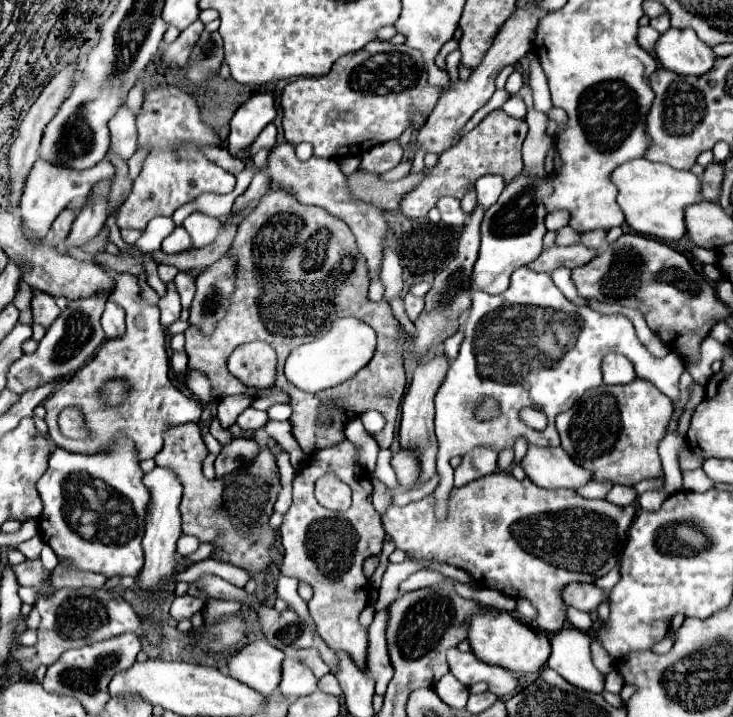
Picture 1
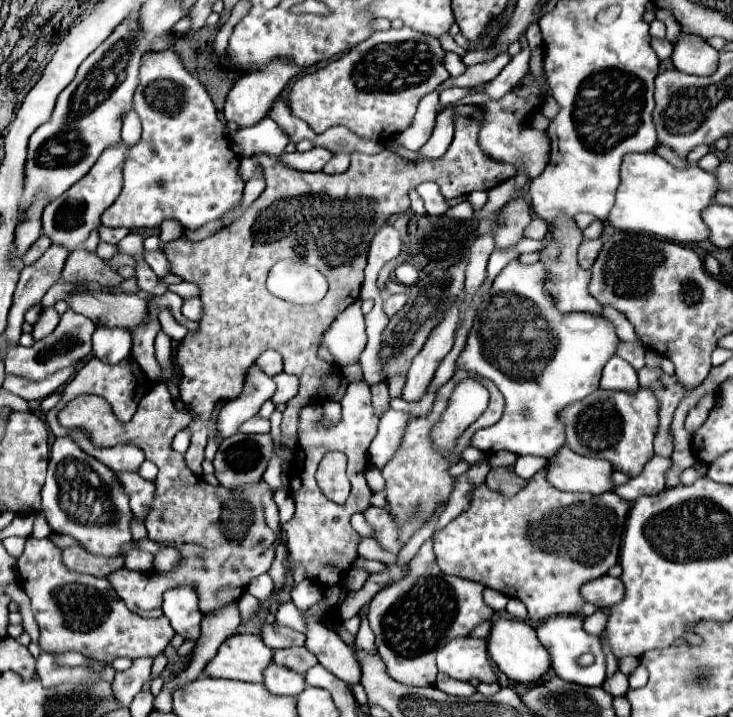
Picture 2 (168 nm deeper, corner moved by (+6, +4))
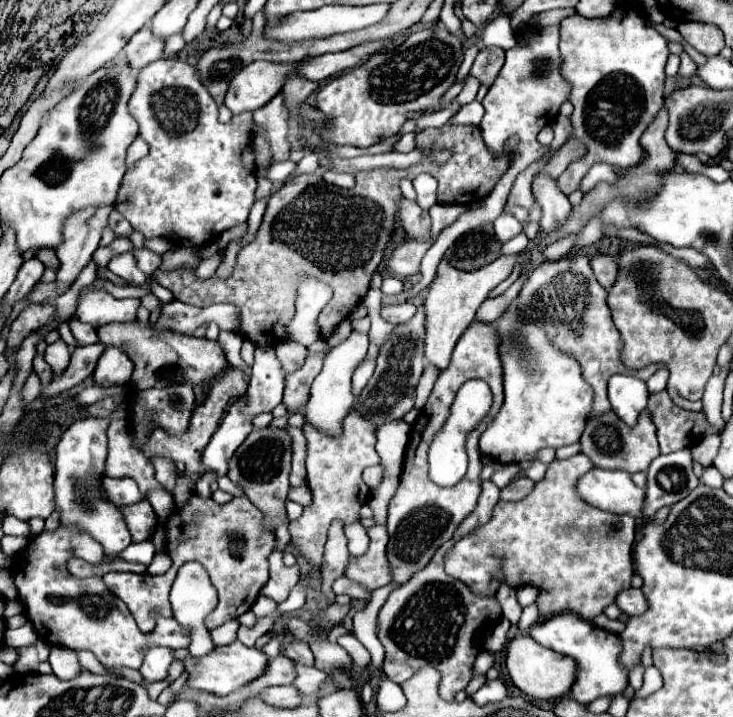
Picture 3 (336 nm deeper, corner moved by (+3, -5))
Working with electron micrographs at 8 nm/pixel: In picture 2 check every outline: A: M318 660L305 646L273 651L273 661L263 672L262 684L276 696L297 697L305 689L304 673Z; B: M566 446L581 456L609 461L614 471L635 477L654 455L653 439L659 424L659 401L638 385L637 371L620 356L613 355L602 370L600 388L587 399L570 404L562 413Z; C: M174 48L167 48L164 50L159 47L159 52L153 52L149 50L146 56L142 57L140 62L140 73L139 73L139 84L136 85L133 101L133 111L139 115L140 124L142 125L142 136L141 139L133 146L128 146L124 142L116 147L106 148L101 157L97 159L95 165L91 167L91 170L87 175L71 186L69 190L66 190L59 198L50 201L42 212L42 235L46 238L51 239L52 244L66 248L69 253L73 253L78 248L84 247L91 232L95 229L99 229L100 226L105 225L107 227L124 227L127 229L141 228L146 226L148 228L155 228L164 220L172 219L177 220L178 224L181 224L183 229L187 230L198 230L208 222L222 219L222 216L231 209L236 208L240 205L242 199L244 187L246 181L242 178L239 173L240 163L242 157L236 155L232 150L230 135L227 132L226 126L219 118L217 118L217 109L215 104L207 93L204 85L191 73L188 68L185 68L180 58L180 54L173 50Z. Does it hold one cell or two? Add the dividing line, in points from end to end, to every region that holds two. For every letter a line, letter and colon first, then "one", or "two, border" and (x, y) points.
A: two, border (272, 663), (289, 667), (303, 675)
B: two, border (600, 387), (627, 392), (634, 392), (640, 387)
C: two, border (129, 147), (126, 150), (122, 163), (121, 189), (118, 196), (102, 213), (102, 224)

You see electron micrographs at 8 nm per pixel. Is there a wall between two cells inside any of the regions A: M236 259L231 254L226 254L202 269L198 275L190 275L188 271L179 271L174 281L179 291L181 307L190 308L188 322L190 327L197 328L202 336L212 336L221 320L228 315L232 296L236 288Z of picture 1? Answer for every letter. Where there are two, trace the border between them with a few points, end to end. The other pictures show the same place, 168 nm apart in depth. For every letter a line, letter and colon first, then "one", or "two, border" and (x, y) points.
A: two, border (196, 275), (194, 282), (195, 290), (189, 304), (190, 307)

